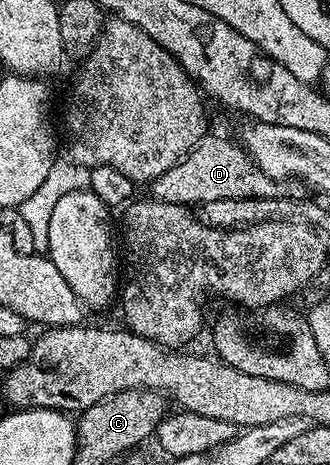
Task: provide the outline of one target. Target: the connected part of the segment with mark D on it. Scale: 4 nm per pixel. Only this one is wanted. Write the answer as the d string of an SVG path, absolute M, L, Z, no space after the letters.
M206 135L180 161L151 181L151 196L158 201L189 207L203 207L214 199L296 199L301 196L301 182L295 179L275 181L250 159L243 145L233 138L232 141L228 137Z

